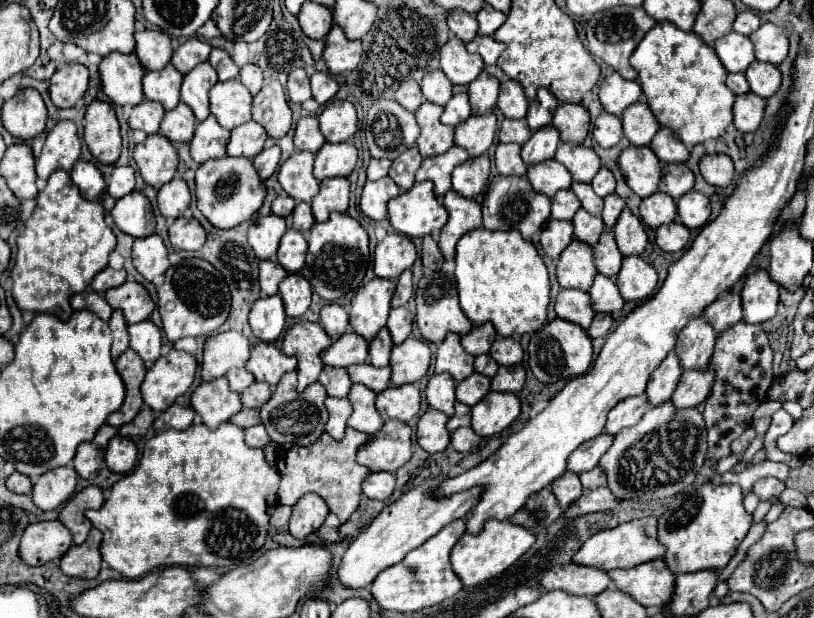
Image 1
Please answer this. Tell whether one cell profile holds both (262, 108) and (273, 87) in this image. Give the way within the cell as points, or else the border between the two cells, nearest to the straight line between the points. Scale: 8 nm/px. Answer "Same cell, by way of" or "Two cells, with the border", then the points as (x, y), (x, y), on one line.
Same cell, by way of (272, 98)

